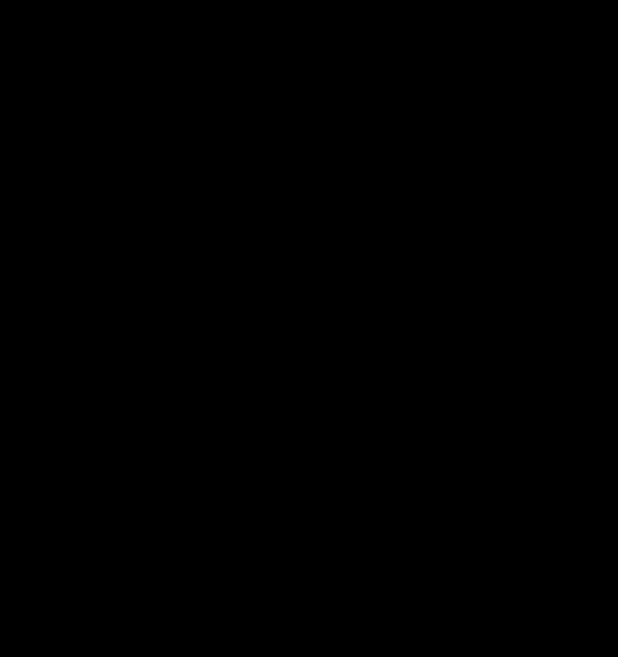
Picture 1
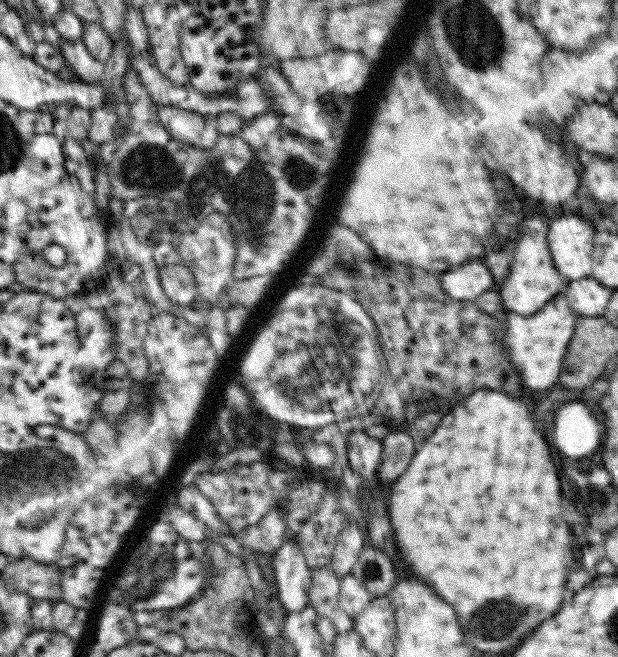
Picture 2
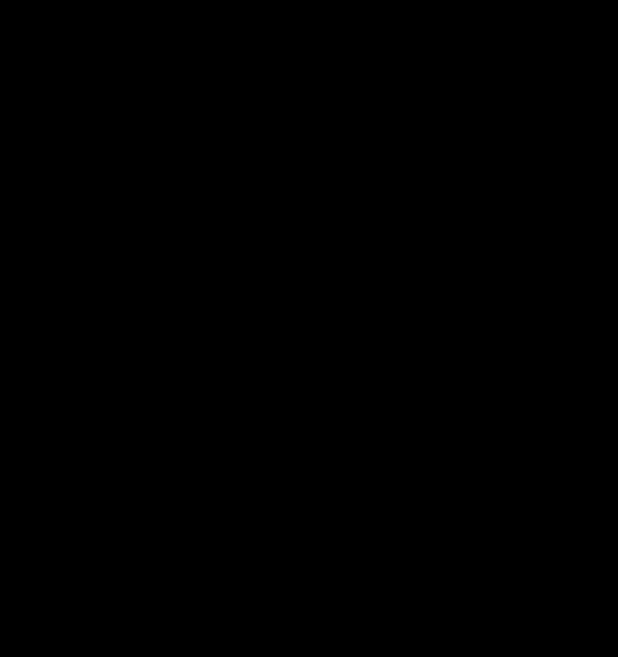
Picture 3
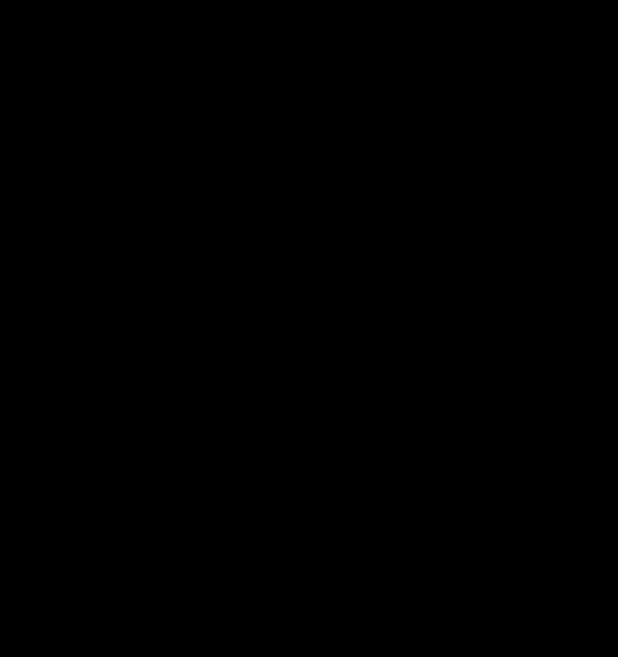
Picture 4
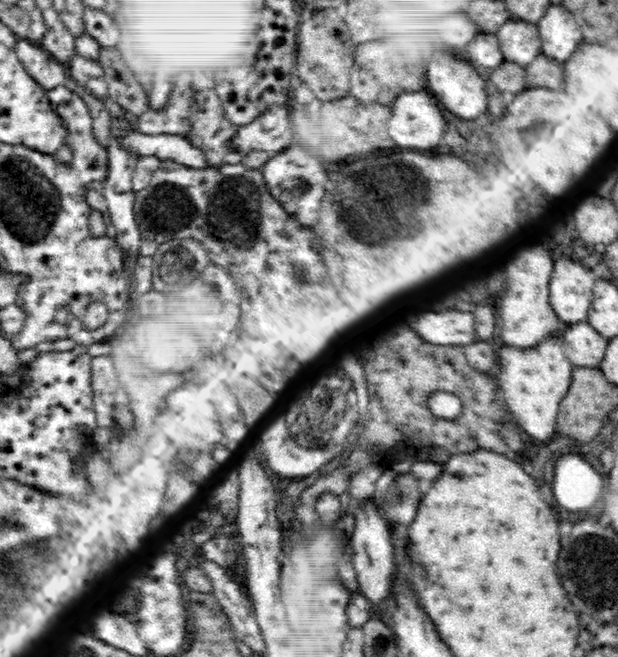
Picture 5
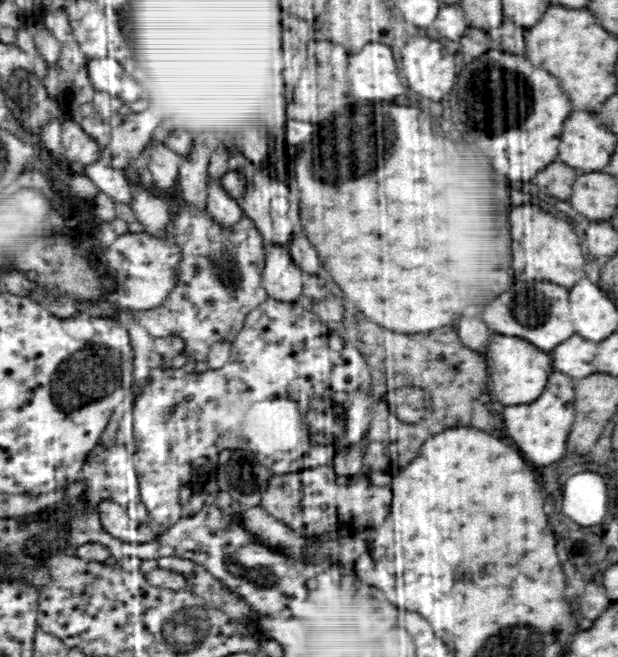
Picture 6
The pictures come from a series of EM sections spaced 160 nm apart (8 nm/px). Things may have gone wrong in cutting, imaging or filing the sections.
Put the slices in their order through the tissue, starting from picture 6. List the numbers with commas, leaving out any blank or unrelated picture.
6, 2, 5

